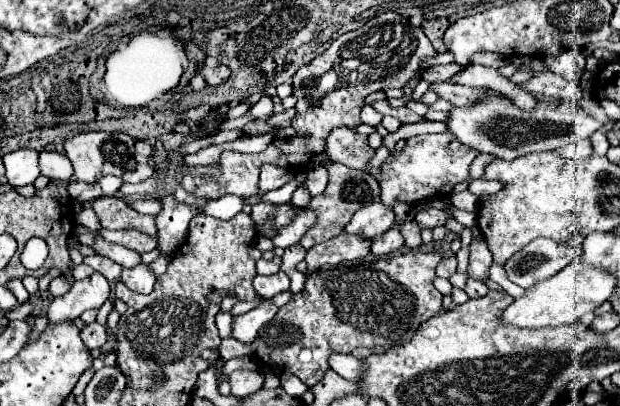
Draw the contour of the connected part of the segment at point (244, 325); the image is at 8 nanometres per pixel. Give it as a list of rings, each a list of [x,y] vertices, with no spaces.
[[[263,300],[261,306],[253,308],[251,312],[247,314],[239,314],[239,316],[233,316],[233,322],[231,322],[231,338],[243,342],[243,344],[249,344],[253,342],[253,338],[257,338],[257,332],[263,324],[267,324],[275,314],[277,314],[277,306],[273,306],[269,300]]]

